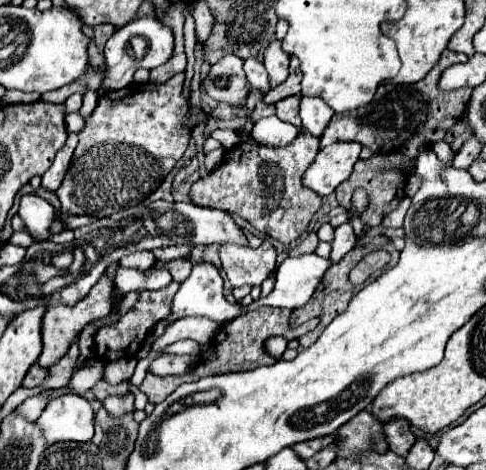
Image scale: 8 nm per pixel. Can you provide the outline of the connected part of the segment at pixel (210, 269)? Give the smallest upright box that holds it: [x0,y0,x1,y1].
[168,262,242,326]

